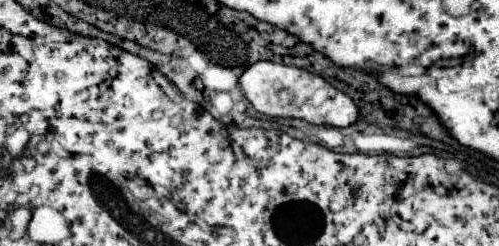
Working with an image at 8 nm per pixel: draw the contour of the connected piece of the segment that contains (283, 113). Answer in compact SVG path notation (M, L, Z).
M265 60L255 62L241 74L239 86L243 88L245 98L253 104L257 112L273 118L303 118L309 124L333 128L347 128L357 120L357 106L347 94L327 84L321 76L315 76L301 68Z

